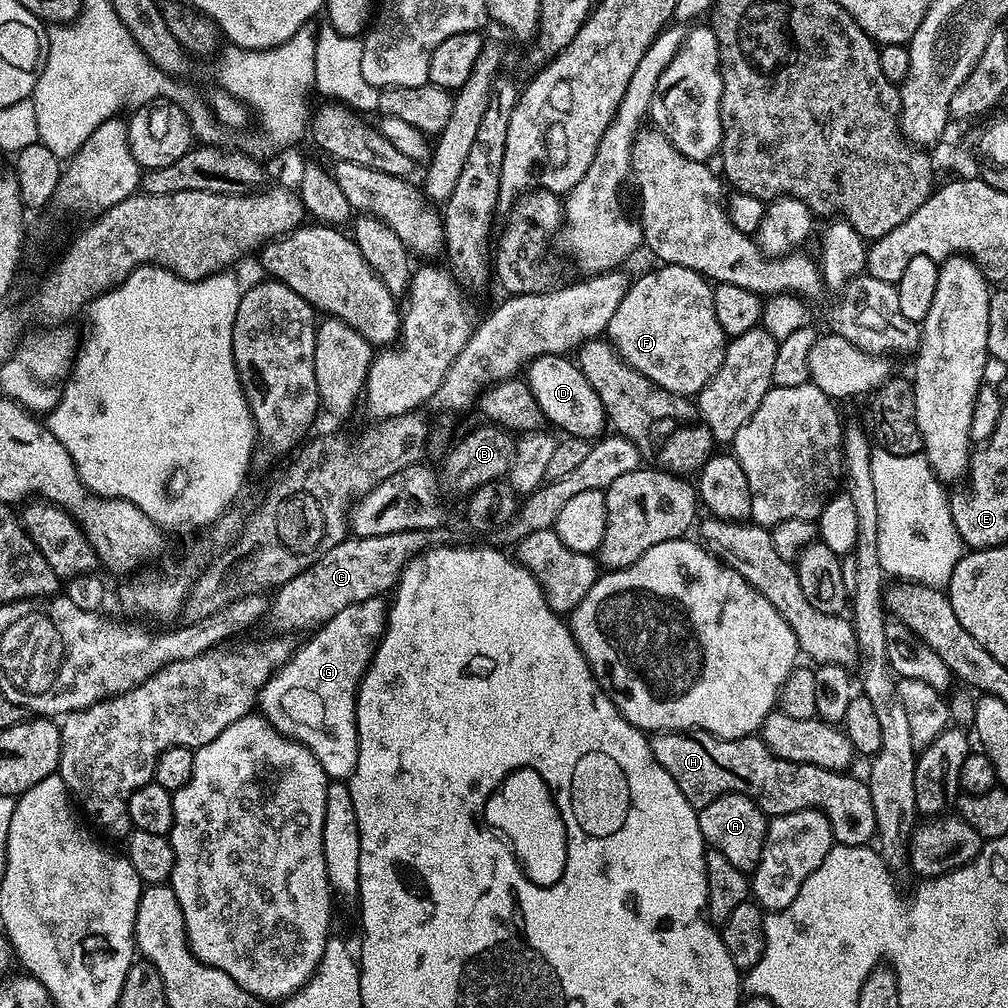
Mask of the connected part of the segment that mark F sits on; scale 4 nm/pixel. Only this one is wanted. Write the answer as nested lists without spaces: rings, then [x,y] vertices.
[[[664,264],[660,266],[657,272],[648,272],[645,276],[640,277],[638,280],[633,279],[626,295],[622,298],[622,302],[618,306],[618,310],[614,310],[614,318],[610,318],[608,323],[608,331],[606,333],[607,339],[610,341],[613,348],[621,356],[631,368],[641,372],[650,382],[657,384],[659,388],[665,388],[668,392],[685,398],[695,397],[704,385],[708,383],[708,379],[716,373],[718,366],[722,364],[724,357],[724,349],[726,347],[726,337],[722,326],[718,326],[718,318],[714,314],[714,300],[712,298],[713,285],[709,283],[705,277],[700,273],[683,268],[677,264]]]

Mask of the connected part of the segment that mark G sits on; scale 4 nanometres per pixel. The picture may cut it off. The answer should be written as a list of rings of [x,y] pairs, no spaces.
[[[380,596],[346,606],[317,627],[311,633],[312,640],[301,648],[299,645],[260,691],[259,715],[279,732],[294,734],[305,744],[329,781],[347,781],[358,762],[356,690],[384,634],[387,618],[388,604]]]

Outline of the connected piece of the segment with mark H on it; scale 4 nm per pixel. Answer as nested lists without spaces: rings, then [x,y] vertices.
[[[669,730],[651,733],[648,736],[648,745],[662,770],[666,770],[666,774],[670,774],[674,782],[678,782],[678,790],[682,790],[686,802],[690,802],[690,806],[697,810],[714,802],[714,798],[722,794],[737,792],[750,797],[764,811],[765,816],[771,818],[809,807],[808,795],[828,796],[828,801],[822,804],[822,811],[828,817],[832,838],[836,844],[849,844],[851,848],[858,848],[867,845],[877,835],[871,790],[863,779],[848,776],[852,774],[844,772],[831,772],[813,764],[799,764],[786,758],[778,758],[764,745],[759,735],[743,736],[737,740],[721,740],[718,736],[711,736],[708,732],[699,730]]]

